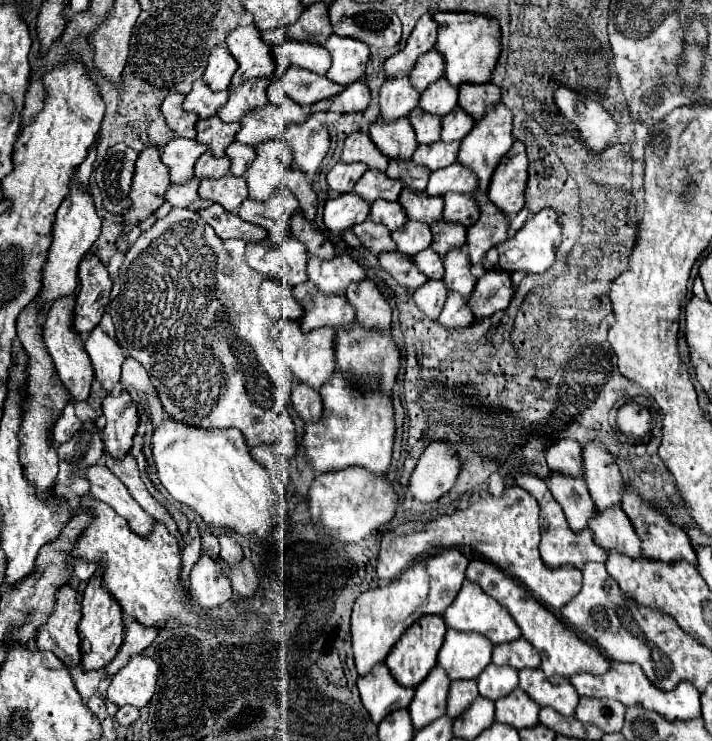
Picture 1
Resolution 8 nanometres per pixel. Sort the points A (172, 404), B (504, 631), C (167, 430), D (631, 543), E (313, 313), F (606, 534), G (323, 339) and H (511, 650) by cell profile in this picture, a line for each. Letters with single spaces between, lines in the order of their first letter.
A
B
C
D F
E
G
H

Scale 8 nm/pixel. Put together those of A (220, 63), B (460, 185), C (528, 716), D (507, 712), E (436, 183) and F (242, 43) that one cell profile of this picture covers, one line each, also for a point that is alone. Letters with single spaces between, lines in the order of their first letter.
A
B E
C D
F

